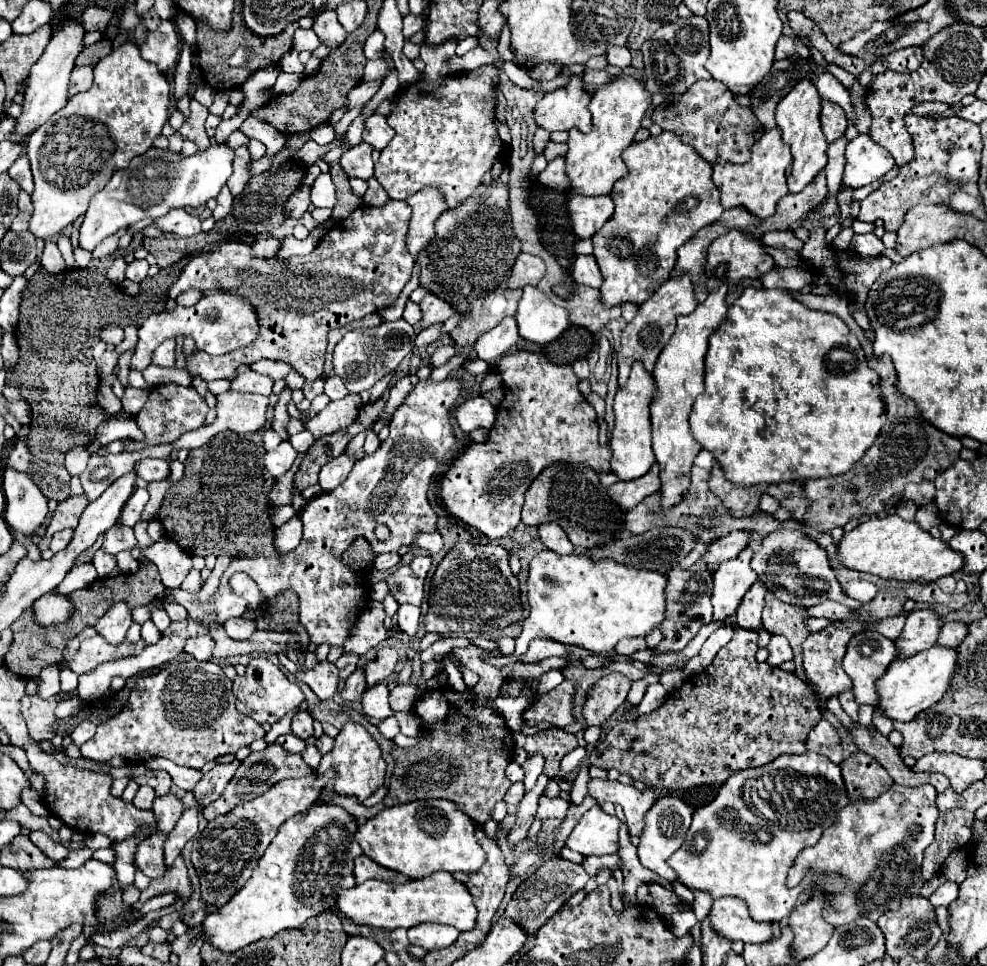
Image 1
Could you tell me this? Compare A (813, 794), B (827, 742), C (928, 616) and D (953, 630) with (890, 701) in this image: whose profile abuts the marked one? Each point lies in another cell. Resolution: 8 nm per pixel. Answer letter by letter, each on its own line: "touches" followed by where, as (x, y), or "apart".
A: apart
B: apart
C: touches (917, 652)
D: touches (946, 646)

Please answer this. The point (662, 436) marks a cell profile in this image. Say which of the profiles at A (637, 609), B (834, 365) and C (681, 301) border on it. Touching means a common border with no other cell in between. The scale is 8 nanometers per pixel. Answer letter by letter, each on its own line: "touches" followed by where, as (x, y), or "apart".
A: apart
B: touches (703, 380)
C: touches (672, 334)

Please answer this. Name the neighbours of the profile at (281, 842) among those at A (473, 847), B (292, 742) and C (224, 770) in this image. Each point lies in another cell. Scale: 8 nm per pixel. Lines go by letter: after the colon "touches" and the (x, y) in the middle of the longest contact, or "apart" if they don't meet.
A: touches (355, 830)
B: apart
C: apart

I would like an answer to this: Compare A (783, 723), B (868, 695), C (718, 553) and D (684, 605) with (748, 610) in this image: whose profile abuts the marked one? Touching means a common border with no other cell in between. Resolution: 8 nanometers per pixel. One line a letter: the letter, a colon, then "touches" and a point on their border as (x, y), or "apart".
A: touches (746, 628)
B: apart
C: apart
D: apart

